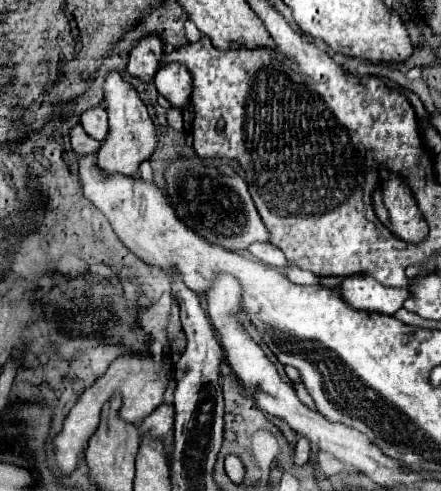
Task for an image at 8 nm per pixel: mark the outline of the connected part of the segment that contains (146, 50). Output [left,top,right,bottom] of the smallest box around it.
[127,34,163,80]

